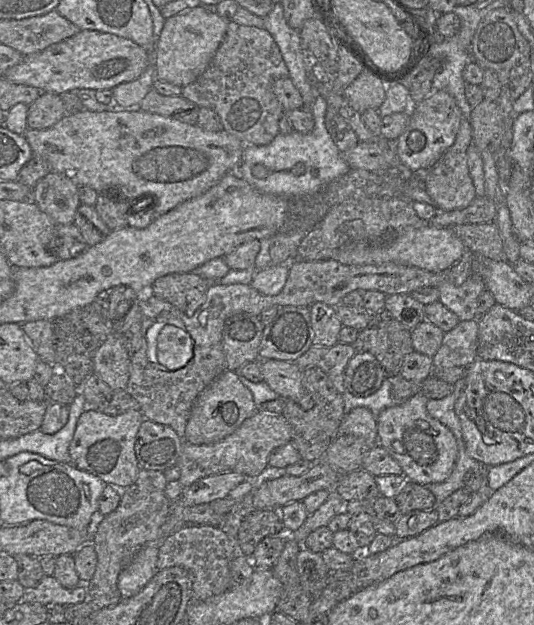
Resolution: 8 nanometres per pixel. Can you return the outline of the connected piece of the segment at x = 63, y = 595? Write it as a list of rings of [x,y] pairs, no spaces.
[[[46,576],[32,589],[26,589],[24,600],[46,607],[62,607],[88,601],[88,592],[84,583],[74,588],[65,588],[54,576]]]

